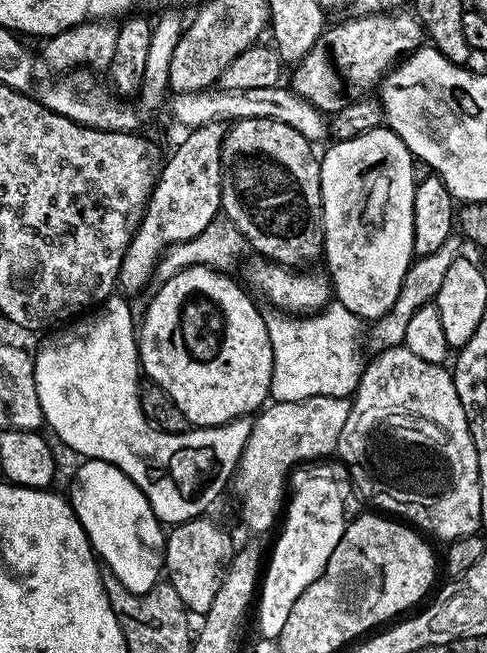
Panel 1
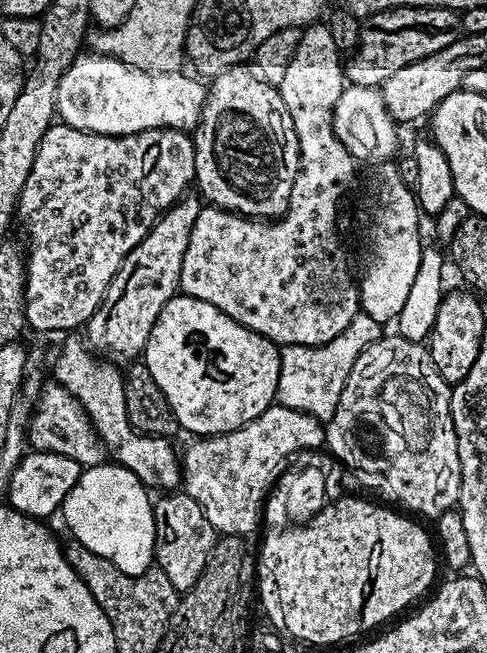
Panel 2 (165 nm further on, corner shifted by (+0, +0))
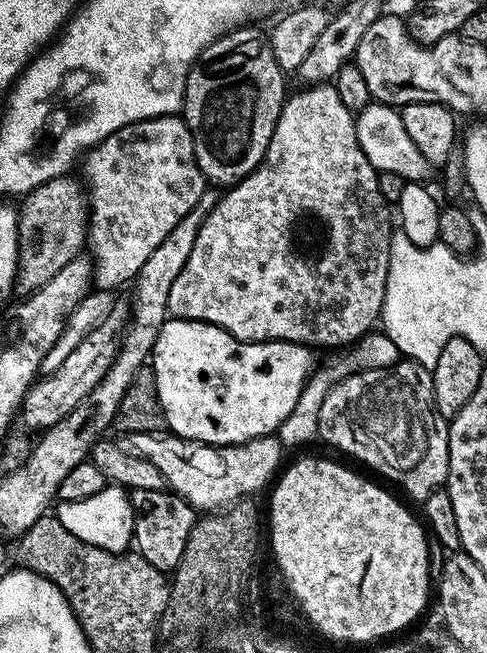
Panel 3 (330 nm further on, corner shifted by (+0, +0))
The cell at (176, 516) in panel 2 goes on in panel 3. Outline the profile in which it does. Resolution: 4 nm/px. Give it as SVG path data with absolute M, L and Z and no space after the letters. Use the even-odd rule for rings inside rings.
M131 489L134 530L132 539L135 551L150 566L165 574L175 573L178 562L182 562L182 550L190 538L190 530L198 519L197 509L187 504L181 496L171 490L138 490Z

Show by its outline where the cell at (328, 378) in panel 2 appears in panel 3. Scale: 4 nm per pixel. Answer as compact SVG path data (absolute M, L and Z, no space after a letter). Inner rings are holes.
M373 330L366 336L360 337L355 341L351 350L341 351L333 358L329 364L324 364L315 369L308 381L304 383L304 389L298 394L298 400L294 402L294 410L290 410L290 414L282 421L278 429L278 439L285 449L292 450L299 444L308 444L313 439L317 439L320 427L318 426L318 414L322 410L322 402L326 402L326 394L330 394L332 387L343 380L345 376L353 376L356 372L365 372L366 370L374 370L375 368L388 368L391 364L395 364L401 359L400 352L384 331Z

